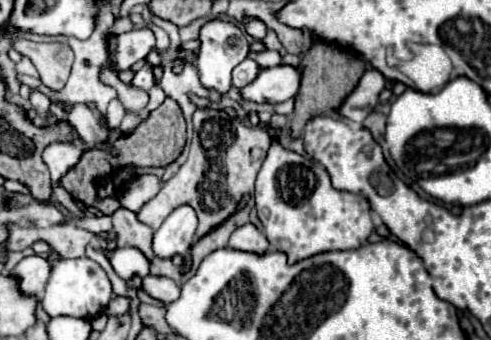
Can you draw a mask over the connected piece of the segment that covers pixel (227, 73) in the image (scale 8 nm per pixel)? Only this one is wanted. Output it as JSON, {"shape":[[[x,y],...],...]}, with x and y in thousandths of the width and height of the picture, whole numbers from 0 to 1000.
{"shape":[[[436,53],[428,65],[420,65],[407,82],[407,153],[403,153],[403,218],[407,218],[407,241],[420,259],[436,259],[444,271],[460,271],[473,253],[473,206],[477,194],[485,194],[485,182],[505,171],[509,153],[509,129],[497,106],[497,94],[468,59],[448,59]]]}

